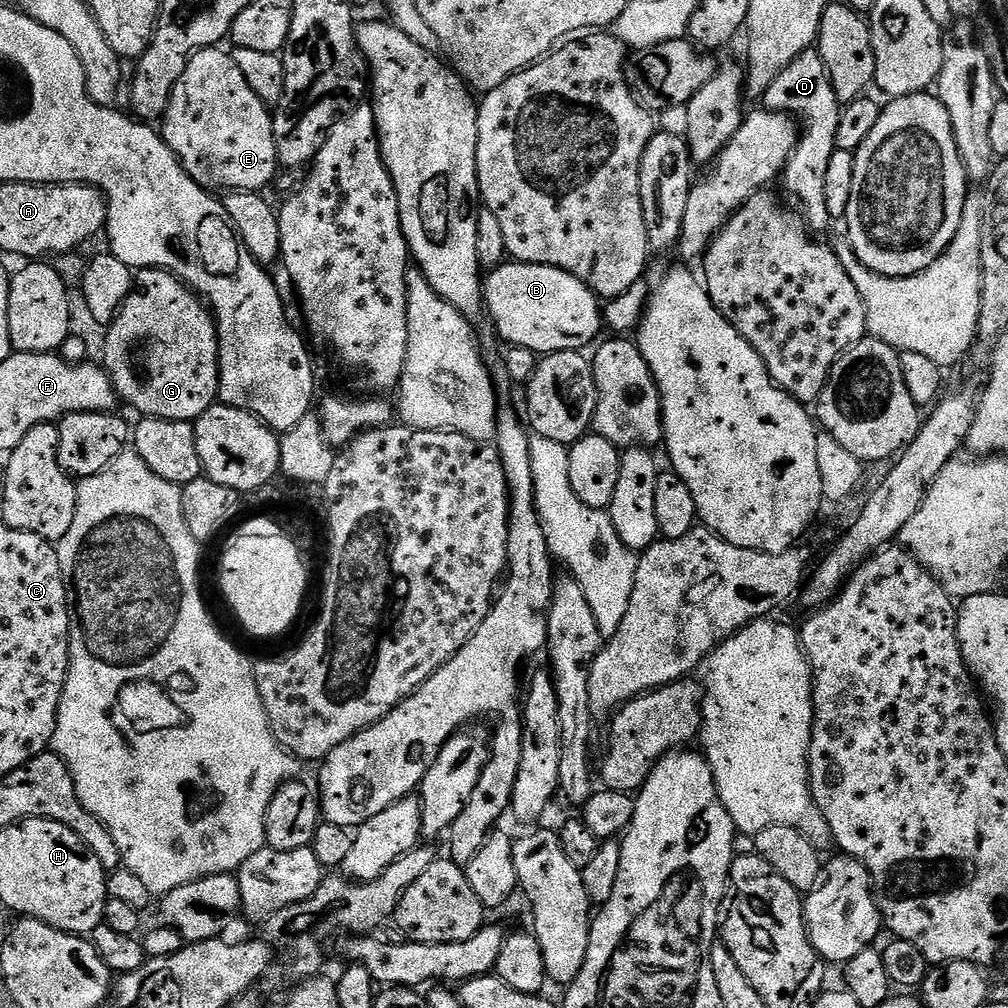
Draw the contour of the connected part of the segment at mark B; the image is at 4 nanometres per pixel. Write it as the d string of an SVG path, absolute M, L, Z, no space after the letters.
M505 262L501 264L500 267L491 269L484 280L484 306L487 319L492 319L492 324L496 327L497 334L505 340L505 345L513 348L529 348L531 352L537 354L547 354L549 352L574 352L587 349L587 344L599 334L600 328L602 329L602 304L596 293L590 291L588 285L581 282L578 278L574 278L574 274L570 274L561 268L552 268L548 264Z

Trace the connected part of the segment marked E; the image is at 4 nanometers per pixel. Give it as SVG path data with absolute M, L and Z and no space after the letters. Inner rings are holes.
M223 47L202 48L198 52L193 52L188 58L188 65L182 70L182 78L178 78L178 82L174 86L172 96L168 99L168 108L164 111L162 117L162 135L166 143L170 146L170 150L174 150L174 154L180 160L180 164L191 176L194 182L198 182L203 188L209 190L217 190L216 188L224 188L223 190L235 190L238 192L260 192L271 182L276 176L276 168L278 169L278 161L276 158L276 143L274 142L274 126L272 125L273 113L270 111L269 105L262 102L262 98L258 98L258 94L254 94L254 90L250 90L250 86L246 82L246 78L242 78L242 70L238 70L238 66L232 61L231 55Z

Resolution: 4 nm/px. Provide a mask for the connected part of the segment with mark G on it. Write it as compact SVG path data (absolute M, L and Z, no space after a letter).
M145 268L137 271L134 276L134 287L126 298L126 302L120 307L120 313L115 320L107 325L104 336L104 360L103 367L112 380L112 385L116 387L116 395L121 401L124 400L132 408L137 408L141 417L153 416L159 420L186 420L194 422L202 413L217 403L220 391L220 339L216 336L216 321L205 301L197 296L187 284L176 279L171 272L165 272L158 268Z

